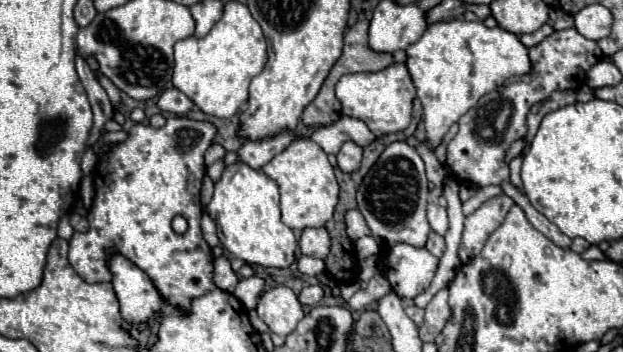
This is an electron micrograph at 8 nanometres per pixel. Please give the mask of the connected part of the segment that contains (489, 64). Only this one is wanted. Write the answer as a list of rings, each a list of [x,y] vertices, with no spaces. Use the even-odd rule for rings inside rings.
[[[454,19],[454,21],[440,21],[434,25],[428,25],[424,35],[406,49],[406,67],[414,81],[418,99],[422,101],[422,107],[424,107],[426,147],[434,151],[442,143],[450,125],[456,123],[468,109],[472,109],[482,95],[500,87],[508,77],[526,75],[530,71],[530,59],[528,59],[528,49],[520,43],[518,35],[502,27],[488,29],[482,21],[470,23],[470,21]]]

